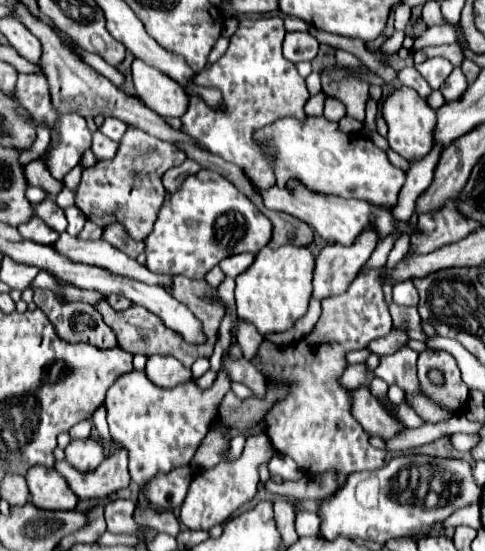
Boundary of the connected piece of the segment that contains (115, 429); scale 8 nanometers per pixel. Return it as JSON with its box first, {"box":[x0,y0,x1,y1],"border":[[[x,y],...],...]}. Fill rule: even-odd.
{"box":[105,363,231,485],"border":[[[223,363],[215,385],[205,391],[199,389],[193,379],[173,389],[161,389],[149,381],[145,371],[121,375],[121,379],[107,389],[105,409],[113,441],[127,449],[131,479],[137,485],[143,485],[145,479],[151,479],[157,471],[171,471],[189,465],[197,445],[217,419],[219,403],[229,389],[231,381],[227,379]]]}

